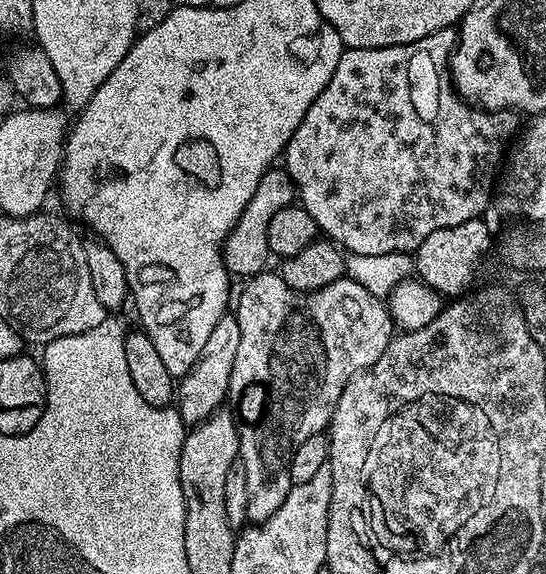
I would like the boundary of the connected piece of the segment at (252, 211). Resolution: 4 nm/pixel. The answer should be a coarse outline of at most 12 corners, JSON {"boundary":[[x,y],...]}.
{"boundary":[[283,166],[258,181],[224,241],[233,276],[269,266],[270,221],[293,206],[296,186]]}

